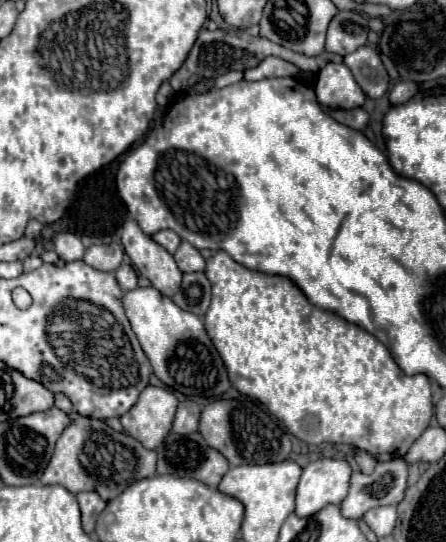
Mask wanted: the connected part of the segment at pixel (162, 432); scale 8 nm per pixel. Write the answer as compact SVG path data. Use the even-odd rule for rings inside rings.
M147 385L139 401L119 417L123 431L135 437L143 447L157 449L171 431L179 401L173 393Z

